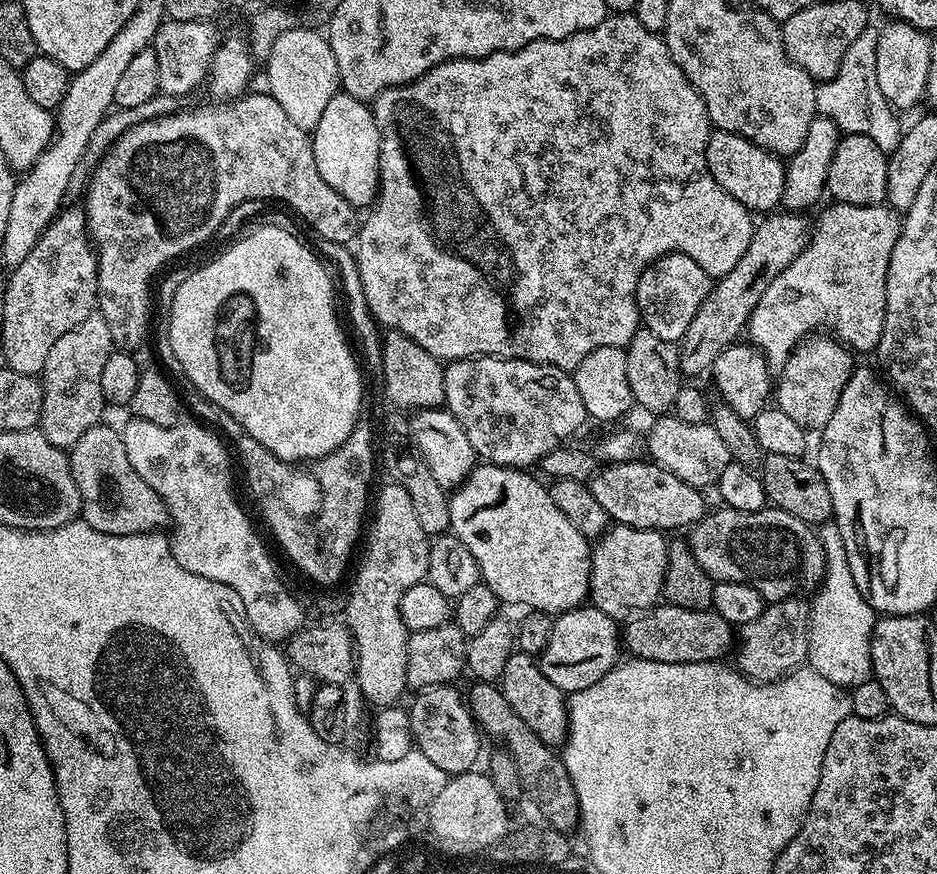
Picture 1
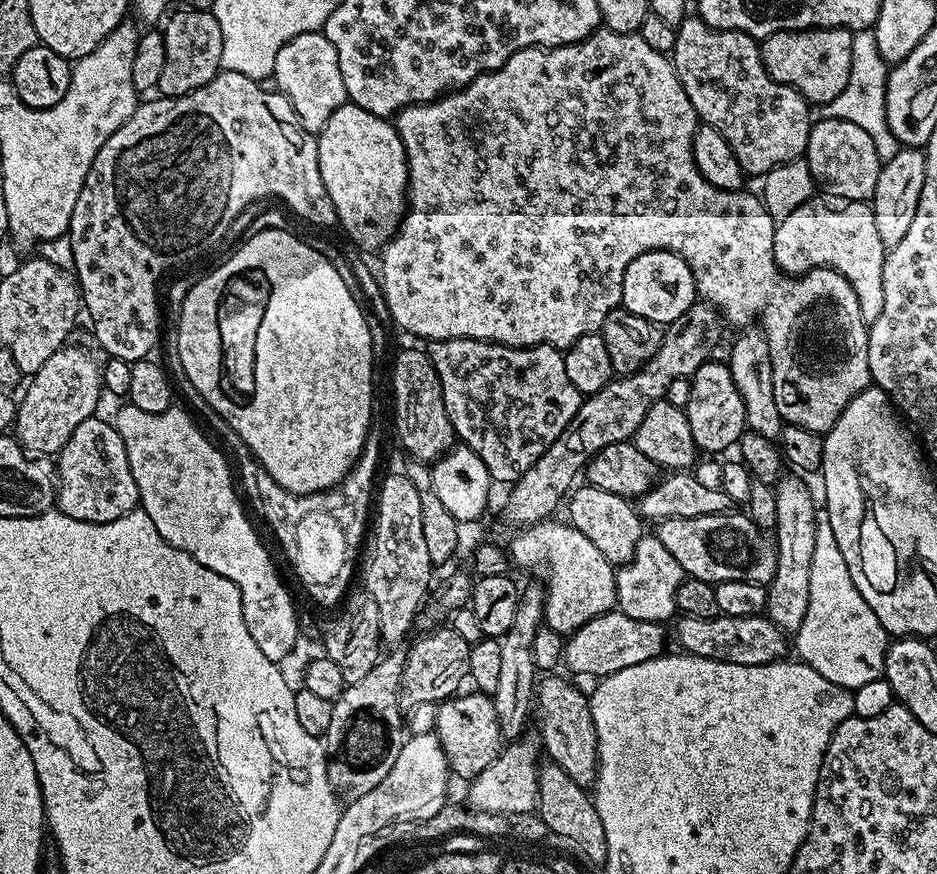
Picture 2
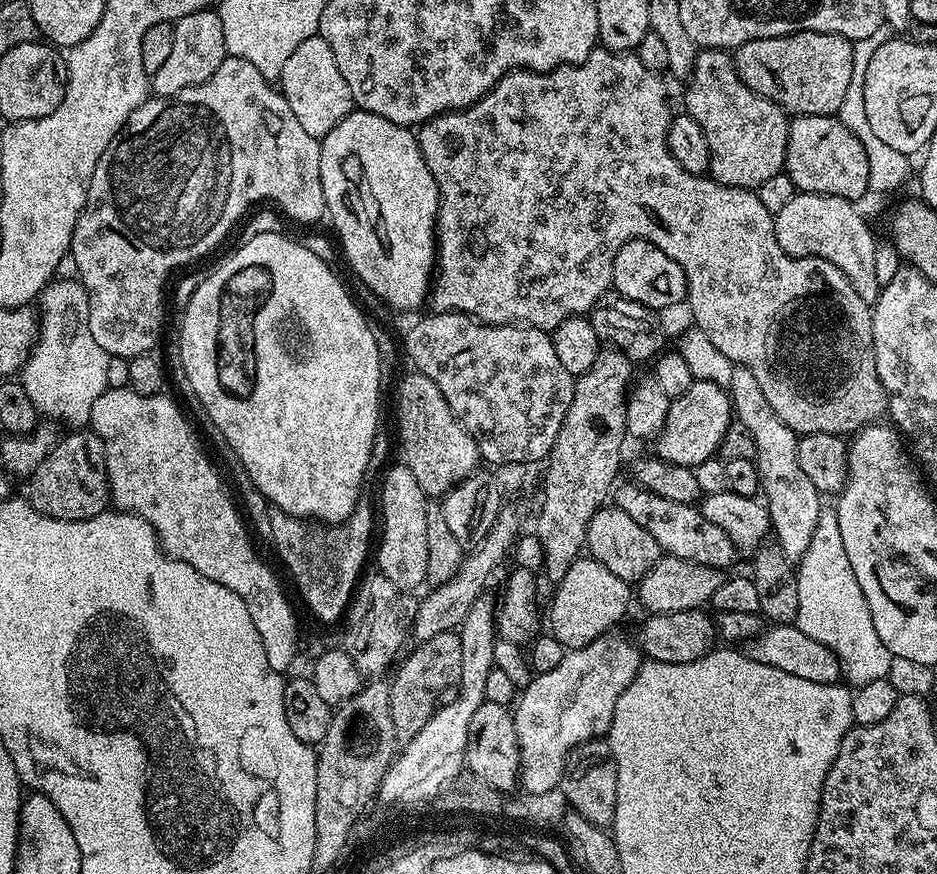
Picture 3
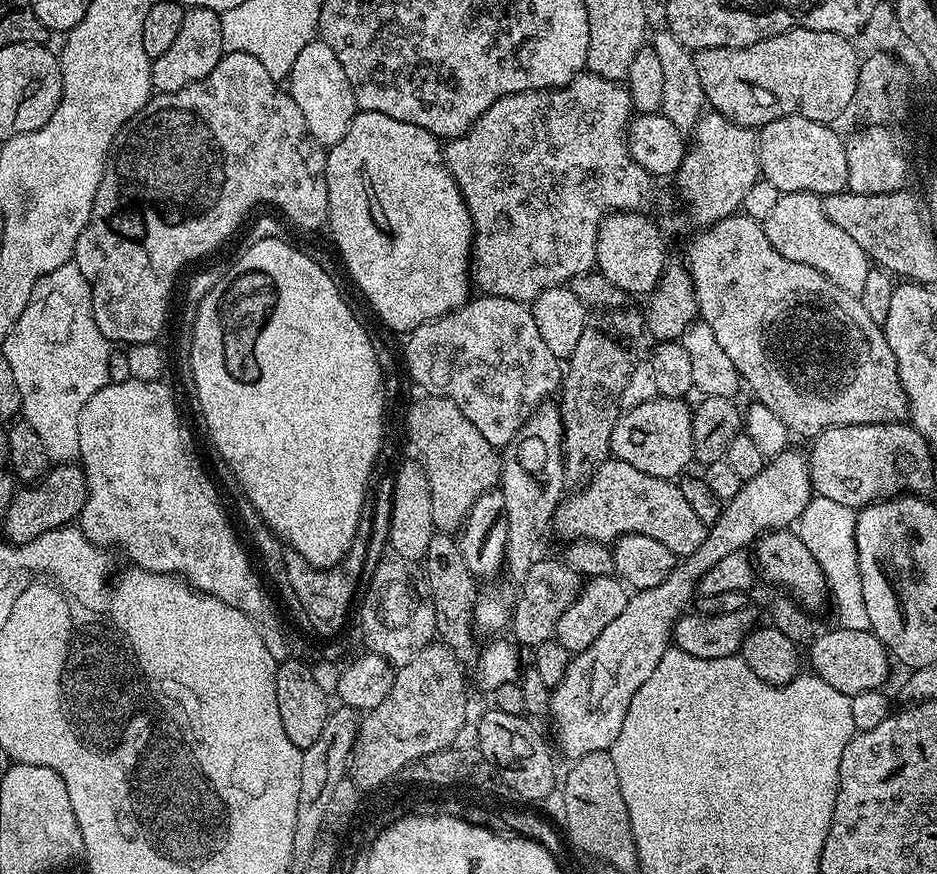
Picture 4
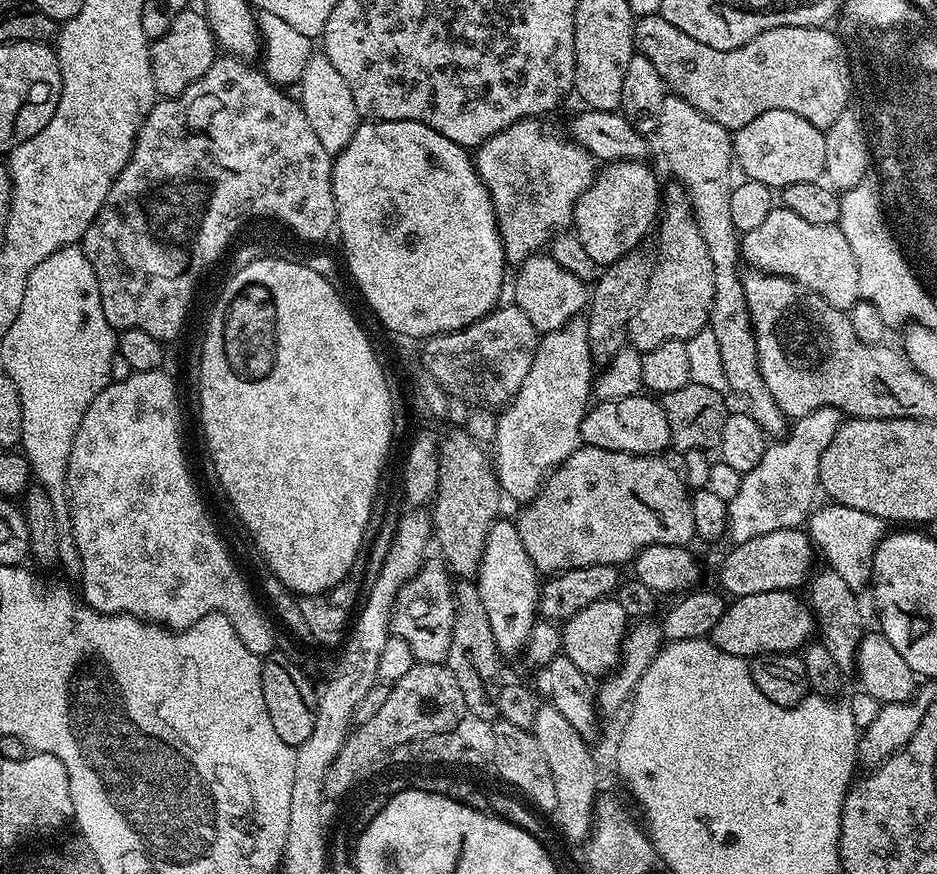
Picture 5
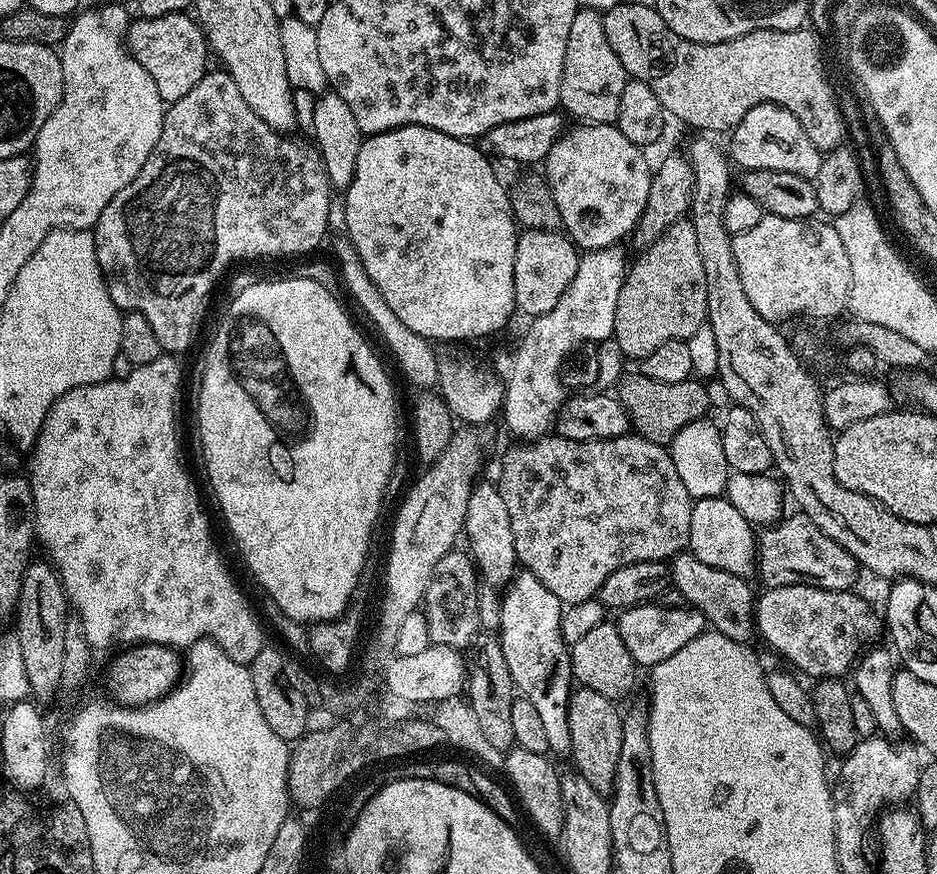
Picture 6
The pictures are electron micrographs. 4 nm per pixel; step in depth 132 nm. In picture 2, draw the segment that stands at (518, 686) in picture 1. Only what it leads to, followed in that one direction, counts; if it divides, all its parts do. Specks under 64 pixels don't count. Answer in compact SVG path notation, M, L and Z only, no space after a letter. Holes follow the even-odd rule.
M548 674L537 683L534 693L535 703L538 705L538 716L540 712L540 736L539 743L548 751L547 759L553 764L562 766L562 770L566 770L566 774L570 774L570 778L574 778L574 782L585 786L592 786L596 783L596 770L600 755L598 754L598 734L594 730L594 718L592 717L592 705L587 695L583 696L574 685L562 677L556 676L560 674Z

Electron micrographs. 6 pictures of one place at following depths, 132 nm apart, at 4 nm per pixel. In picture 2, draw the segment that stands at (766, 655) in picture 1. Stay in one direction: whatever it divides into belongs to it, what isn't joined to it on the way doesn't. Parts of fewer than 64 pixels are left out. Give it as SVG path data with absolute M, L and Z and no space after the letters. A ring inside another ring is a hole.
M796 474L781 475L774 485L777 496L776 573L767 585L766 615L786 634L795 634L806 618L806 605L810 603L810 562L814 559L814 534L818 504L812 501L812 492Z

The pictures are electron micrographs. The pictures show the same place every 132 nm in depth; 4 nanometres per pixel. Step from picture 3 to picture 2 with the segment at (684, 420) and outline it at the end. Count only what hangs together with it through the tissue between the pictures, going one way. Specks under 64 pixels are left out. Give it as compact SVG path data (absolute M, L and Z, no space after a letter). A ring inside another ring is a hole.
M727 363L704 364L690 379L692 389L686 411L697 449L704 454L720 454L716 452L726 451L731 444L739 445L740 436L746 430L746 410Z

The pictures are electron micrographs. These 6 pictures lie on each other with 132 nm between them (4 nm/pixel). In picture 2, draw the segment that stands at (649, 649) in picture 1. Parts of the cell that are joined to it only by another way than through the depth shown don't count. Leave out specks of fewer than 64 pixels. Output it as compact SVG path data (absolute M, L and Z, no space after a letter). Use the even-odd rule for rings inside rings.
M719 614L714 618L681 615L675 624L676 640L684 647L681 649L690 656L734 662L738 666L762 666L772 664L775 660L783 660L790 652L789 641L788 644L784 641L787 640L786 633L764 614L750 618Z

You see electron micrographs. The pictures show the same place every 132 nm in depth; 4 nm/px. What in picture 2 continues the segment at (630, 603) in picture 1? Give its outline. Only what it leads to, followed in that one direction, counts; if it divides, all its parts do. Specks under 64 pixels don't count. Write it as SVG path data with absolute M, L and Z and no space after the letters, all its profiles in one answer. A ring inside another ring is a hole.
M645 534L638 542L638 550L634 550L634 558L616 568L616 603L619 611L635 620L649 620L655 624L668 622L668 619L671 621L678 612L678 586L685 578L682 566L678 566L678 558L662 546L656 535Z

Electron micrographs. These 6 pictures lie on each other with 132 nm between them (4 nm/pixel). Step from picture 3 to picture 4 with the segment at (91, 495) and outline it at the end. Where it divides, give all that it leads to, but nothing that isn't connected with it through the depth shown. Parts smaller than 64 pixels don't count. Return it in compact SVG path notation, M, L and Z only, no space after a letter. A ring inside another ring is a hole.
M57 463L49 467L47 474L44 475L42 486L17 487L12 495L10 506L2 517L5 532L3 535L13 545L25 544L27 540L38 538L56 528L71 525L79 517L82 506L86 506L87 497L86 474L79 463Z

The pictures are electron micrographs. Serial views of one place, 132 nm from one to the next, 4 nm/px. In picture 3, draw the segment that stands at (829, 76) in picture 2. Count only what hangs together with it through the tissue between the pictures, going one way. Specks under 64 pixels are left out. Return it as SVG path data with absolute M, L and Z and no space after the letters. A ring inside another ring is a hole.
M794 32L791 36L775 36L751 40L735 49L736 72L750 90L770 98L785 112L797 116L836 116L849 89L854 67L853 41L837 32Z

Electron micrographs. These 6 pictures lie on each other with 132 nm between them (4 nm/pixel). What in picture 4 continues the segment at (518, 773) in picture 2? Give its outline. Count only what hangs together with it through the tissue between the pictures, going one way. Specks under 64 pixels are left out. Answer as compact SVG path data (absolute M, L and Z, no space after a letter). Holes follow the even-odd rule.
M785 450L781 452L779 456L771 457L771 459L769 459L767 463L765 463L764 469L762 469L762 471L760 471L758 474L754 474L754 478L750 478L749 480L743 481L743 484L741 485L738 492L734 494L732 500L727 501L727 503L725 503L723 507L721 507L719 518L717 518L714 521L711 521L710 527L708 528L708 533L706 534L706 538L702 542L702 546L698 546L698 550L694 550L694 554L690 554L689 556L683 557L683 559L681 559L679 563L677 563L675 567L673 567L673 570L668 575L668 577L665 578L664 581L662 581L662 583L660 583L658 586L650 586L649 588L641 588L639 590L633 591L631 595L629 595L628 597L628 601L626 602L626 607L623 608L622 614L618 614L618 618L614 618L614 622L610 622L610 626L606 626L606 630L602 630L602 634L598 634L598 638L594 638L594 642L592 643L591 646L589 646L586 650L582 650L581 652L575 653L575 655L573 655L571 659L569 659L568 669L566 670L566 674L562 678L562 682L558 682L556 684L556 687L551 689L552 701L550 701L548 704L548 712L550 713L550 717L552 716L552 728L554 731L556 731L557 745L555 744L555 747L558 749L558 752L559 752L558 747L560 747L561 754L564 755L566 759L568 759L568 762L575 762L577 760L580 760L586 754L590 754L591 752L607 752L609 751L609 749L611 749L612 743L614 742L614 738L618 738L618 730L622 730L622 721L626 718L626 710L630 710L630 698L634 698L634 694L638 694L638 686L642 686L642 682L646 682L646 678L650 678L650 674L654 674L654 666L658 666L658 662L662 658L662 654L666 654L666 650L670 646L670 641L672 638L672 627L676 625L676 620L677 618L679 618L679 616L683 616L685 615L685 613L689 611L690 605L688 605L688 603L690 603L692 600L692 592L694 596L694 585L697 583L697 581L699 581L700 576L702 574L706 574L706 570L710 570L710 566L714 566L715 563L717 563L720 559L726 558L726 554L734 554L735 552L745 551L745 549L747 549L749 546L755 545L757 539L763 536L764 533L773 532L774 530L778 530L779 528L787 528L789 526L795 525L797 521L799 521L800 515L802 514L802 510L806 510L808 501L812 499L814 493L812 491L812 483L810 482L810 470L808 469L807 455L805 455L803 451L801 452L792 452L792 451L793 450Z

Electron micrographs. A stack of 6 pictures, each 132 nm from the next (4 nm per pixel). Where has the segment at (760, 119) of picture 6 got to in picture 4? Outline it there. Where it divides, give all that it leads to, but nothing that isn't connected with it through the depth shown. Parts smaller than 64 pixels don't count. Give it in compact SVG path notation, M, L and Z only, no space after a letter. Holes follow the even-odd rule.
M787 116L759 129L760 175L778 186L780 193L813 192L821 198L838 194L848 187L847 150L835 127L819 124L810 118Z

